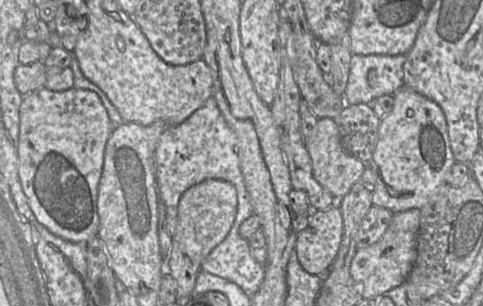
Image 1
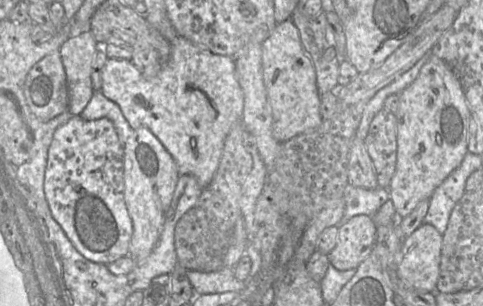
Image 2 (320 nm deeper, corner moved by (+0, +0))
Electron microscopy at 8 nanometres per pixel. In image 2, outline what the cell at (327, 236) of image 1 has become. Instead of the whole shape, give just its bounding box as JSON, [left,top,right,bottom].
[328,215,377,271]

